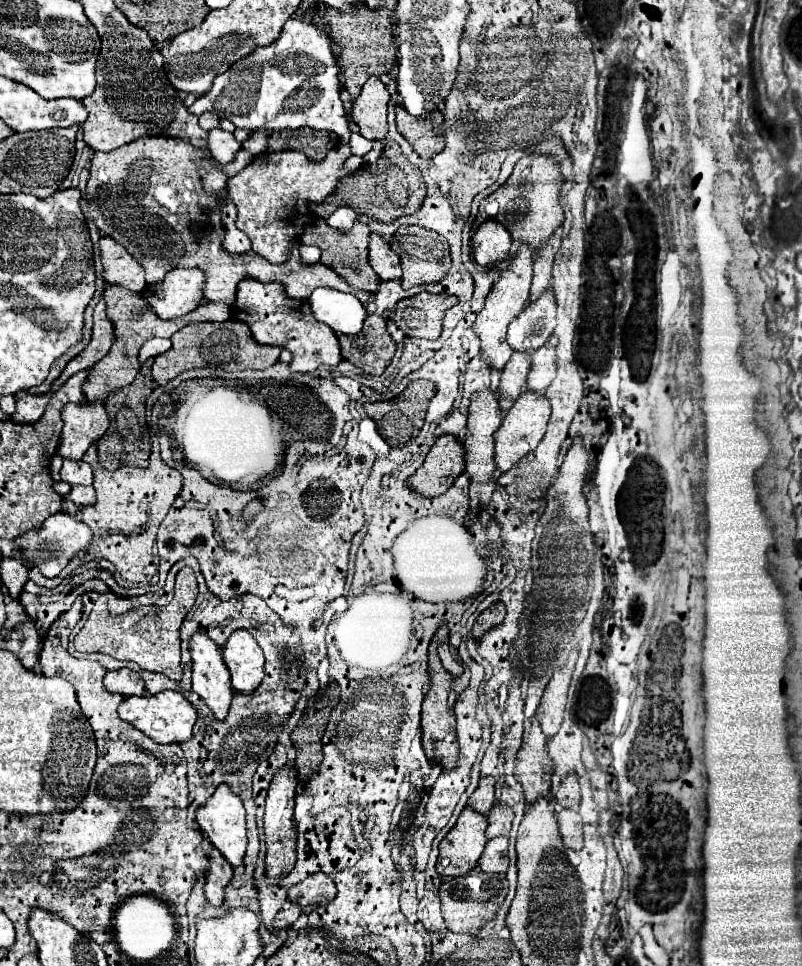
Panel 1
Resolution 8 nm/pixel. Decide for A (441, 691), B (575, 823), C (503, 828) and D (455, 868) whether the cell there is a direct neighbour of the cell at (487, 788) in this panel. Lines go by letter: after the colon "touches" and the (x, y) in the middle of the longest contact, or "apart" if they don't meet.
A: apart
B: apart
C: touches (491, 807)
D: touches (475, 811)

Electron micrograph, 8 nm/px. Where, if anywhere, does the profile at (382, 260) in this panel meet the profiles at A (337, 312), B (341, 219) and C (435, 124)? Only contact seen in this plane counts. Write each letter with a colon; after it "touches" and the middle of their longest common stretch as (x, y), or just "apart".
A: apart
B: apart
C: apart

